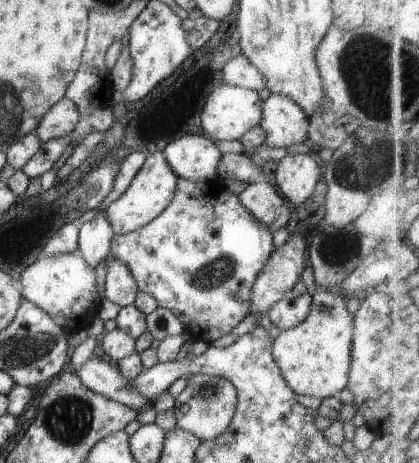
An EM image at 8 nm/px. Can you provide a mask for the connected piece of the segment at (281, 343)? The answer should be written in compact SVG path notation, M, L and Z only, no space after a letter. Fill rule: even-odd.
M321 289L311 299L308 316L295 327L280 331L273 340L271 355L294 394L323 400L347 385L353 315L346 310L342 295L332 295L327 289Z

